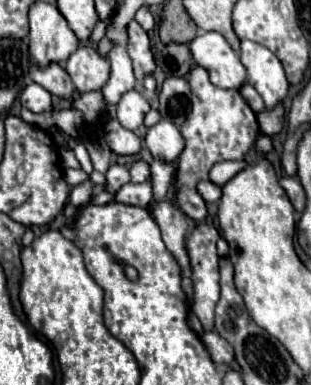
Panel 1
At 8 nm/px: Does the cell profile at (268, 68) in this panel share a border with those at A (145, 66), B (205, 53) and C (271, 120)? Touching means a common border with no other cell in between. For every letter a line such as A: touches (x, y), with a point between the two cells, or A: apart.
A: apart
B: touches (243, 66)
C: touches (274, 106)

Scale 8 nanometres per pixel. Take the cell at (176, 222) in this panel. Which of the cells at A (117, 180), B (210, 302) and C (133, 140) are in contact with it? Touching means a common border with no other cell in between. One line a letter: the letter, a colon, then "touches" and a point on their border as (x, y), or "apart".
A: apart
B: touches (191, 269)
C: apart

